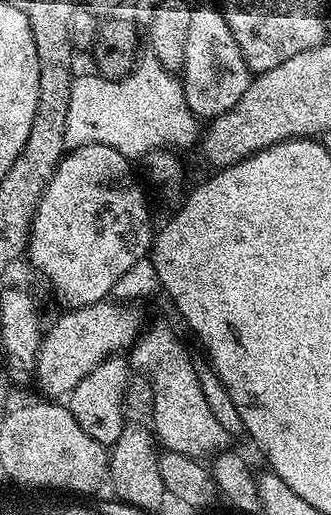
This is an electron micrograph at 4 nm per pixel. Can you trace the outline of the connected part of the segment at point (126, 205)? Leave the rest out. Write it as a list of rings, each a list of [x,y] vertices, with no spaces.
[[[89,144],[83,145],[74,151],[68,152],[61,164],[55,169],[55,173],[51,177],[51,181],[47,185],[47,189],[43,193],[43,197],[39,201],[39,209],[33,218],[33,231],[29,234],[29,245],[27,248],[27,260],[49,282],[49,287],[53,290],[53,295],[62,303],[62,308],[72,309],[75,307],[86,307],[92,303],[100,303],[108,300],[109,295],[113,291],[113,286],[123,280],[130,274],[130,271],[139,260],[146,258],[150,254],[151,244],[155,238],[155,226],[153,227],[153,219],[149,216],[149,203],[145,200],[145,191],[137,184],[137,179],[133,176],[134,164],[124,156],[123,153],[117,152],[108,145]]]

